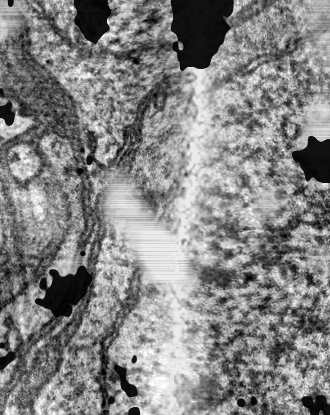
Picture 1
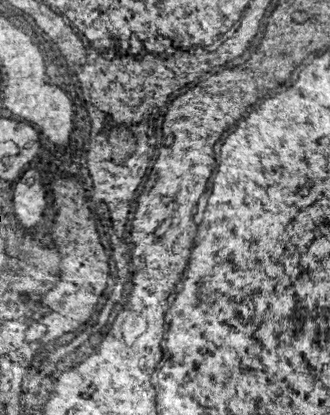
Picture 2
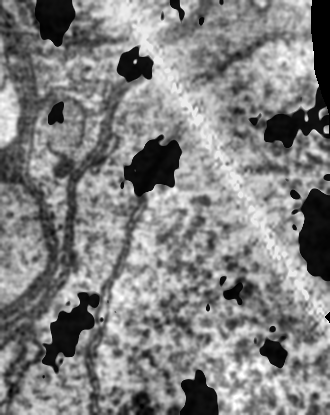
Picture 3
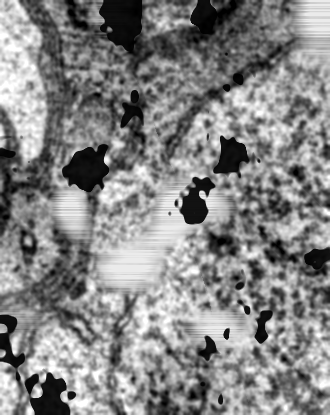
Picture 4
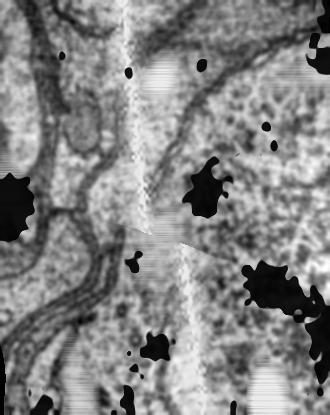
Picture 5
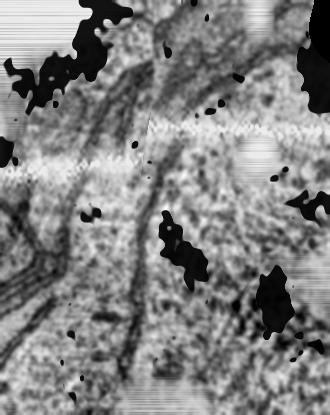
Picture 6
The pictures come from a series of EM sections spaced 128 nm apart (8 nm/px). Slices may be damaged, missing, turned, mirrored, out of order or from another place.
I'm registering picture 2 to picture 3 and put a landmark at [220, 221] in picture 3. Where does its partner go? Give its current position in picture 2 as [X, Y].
[282, 213]

